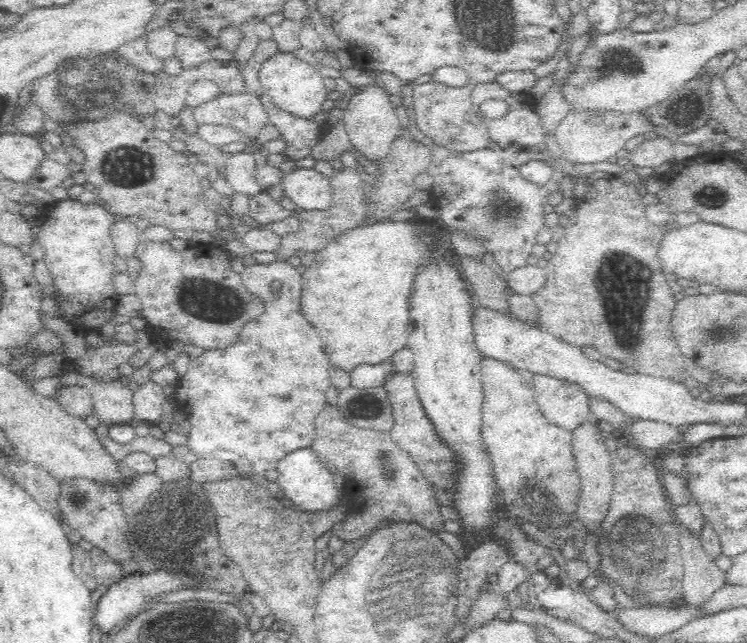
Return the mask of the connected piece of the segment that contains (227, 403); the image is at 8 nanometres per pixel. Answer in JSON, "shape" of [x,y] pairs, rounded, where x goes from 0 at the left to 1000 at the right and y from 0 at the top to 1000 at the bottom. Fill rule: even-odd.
{"shape":[[[364,406],[357,411],[343,409],[328,415],[323,423],[323,434],[325,435],[327,445],[335,451],[335,456],[353,462],[353,468],[359,471],[356,485],[353,485],[351,491],[345,491],[343,498],[332,501],[332,504],[323,512],[321,526],[317,526],[311,538],[305,538],[305,541],[300,541],[300,544],[295,544],[295,541],[289,544],[276,544],[273,551],[268,551],[265,557],[256,560],[252,577],[240,588],[236,597],[236,607],[232,617],[234,630],[249,639],[249,653],[252,656],[252,664],[249,667],[249,691],[252,697],[257,698],[257,703],[265,714],[305,715],[305,719],[313,723],[316,734],[319,734],[321,740],[343,742],[352,750],[364,748],[367,751],[371,743],[371,720],[373,715],[390,708],[394,701],[412,697],[419,689],[420,678],[423,677],[423,649],[440,627],[440,622],[436,622],[436,610],[439,610],[439,603],[442,603],[442,588],[439,588],[442,569],[439,569],[439,554],[436,554],[434,544],[431,544],[428,526],[423,523],[420,510],[402,491],[402,448],[404,448],[404,445],[402,445],[402,435],[404,435],[404,428],[396,421],[395,415],[391,415],[384,406]],[[367,435],[375,435],[378,439],[378,449],[375,449],[375,457],[372,457],[372,460],[360,459],[360,449]]]}

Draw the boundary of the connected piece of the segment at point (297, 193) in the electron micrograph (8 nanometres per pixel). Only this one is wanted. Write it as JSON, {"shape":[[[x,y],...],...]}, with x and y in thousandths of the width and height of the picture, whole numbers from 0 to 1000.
{"shape":[[[420,260],[391,263],[379,274],[378,288],[399,327],[430,328],[444,317],[443,280]]]}

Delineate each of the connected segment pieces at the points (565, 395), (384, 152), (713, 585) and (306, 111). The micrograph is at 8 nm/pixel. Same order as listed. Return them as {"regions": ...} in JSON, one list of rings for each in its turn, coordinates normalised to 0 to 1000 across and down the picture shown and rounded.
{"regions":[[[[714,582],[716,624],[734,656],[771,672],[771,666],[795,653],[788,639],[788,613],[771,594],[740,585]]],[[[498,131],[489,142],[474,145],[470,156],[458,162],[461,179],[458,188],[477,236],[482,236],[493,252],[509,257],[510,249],[519,243],[525,222],[538,212],[535,190],[530,179],[530,165],[522,160],[519,148]]],[[[904,815],[904,823],[909,829],[909,848],[912,849],[912,863],[914,865],[914,933],[926,939],[937,939],[942,936],[956,918],[975,907],[973,890],[967,886],[957,871],[938,851],[938,841],[932,835],[926,835],[921,826],[912,821],[909,815]]],[[[372,81],[356,92],[345,114],[352,148],[375,171],[386,174],[403,185],[416,185],[431,173],[432,162],[439,156],[434,135],[434,121],[426,104],[394,89],[391,82]]]]}

